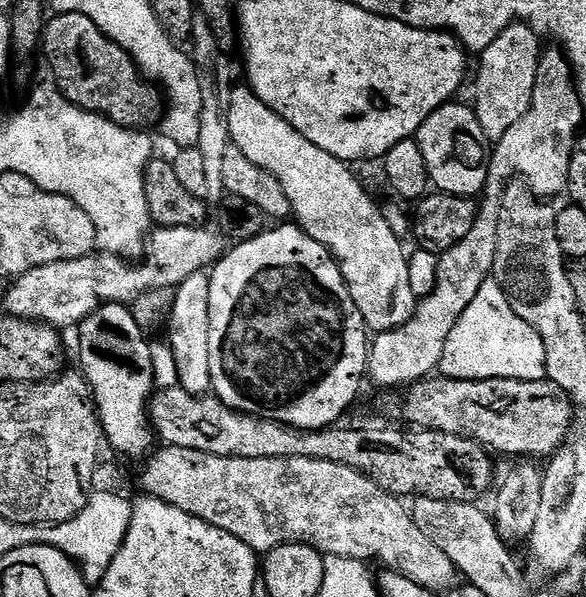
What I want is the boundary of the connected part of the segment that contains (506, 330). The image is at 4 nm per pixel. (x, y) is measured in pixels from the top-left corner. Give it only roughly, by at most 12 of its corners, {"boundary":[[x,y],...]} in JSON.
{"boundary":[[488,278],[438,371],[541,380],[545,346]]}

